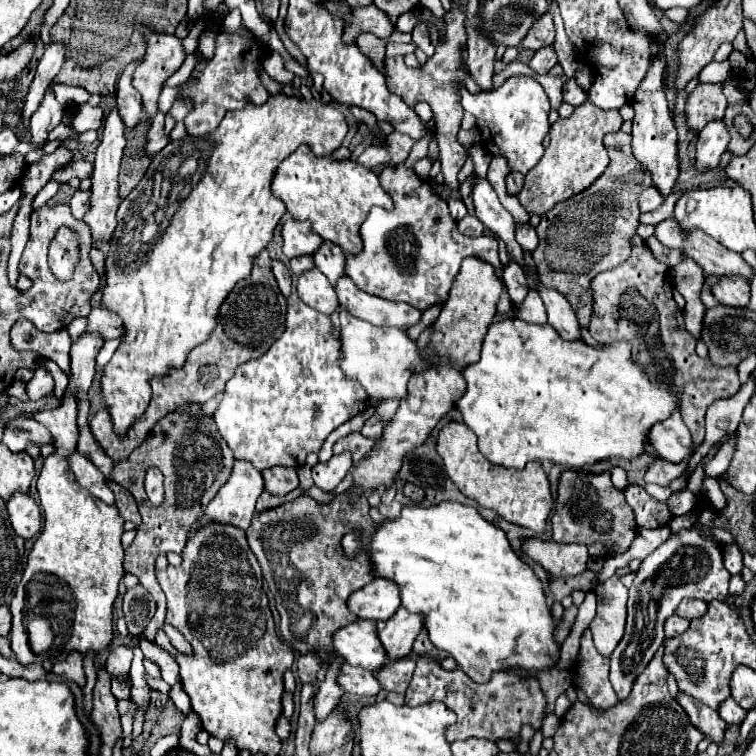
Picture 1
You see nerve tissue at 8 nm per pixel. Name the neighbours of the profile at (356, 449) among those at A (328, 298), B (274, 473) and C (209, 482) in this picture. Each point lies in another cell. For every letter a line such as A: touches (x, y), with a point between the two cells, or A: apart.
A: apart
B: apart
C: apart

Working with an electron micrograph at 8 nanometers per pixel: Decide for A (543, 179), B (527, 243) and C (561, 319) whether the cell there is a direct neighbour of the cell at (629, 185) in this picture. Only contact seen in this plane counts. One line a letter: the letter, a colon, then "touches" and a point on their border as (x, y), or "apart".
A: touches (586, 188)
B: touches (538, 240)
C: touches (563, 296)

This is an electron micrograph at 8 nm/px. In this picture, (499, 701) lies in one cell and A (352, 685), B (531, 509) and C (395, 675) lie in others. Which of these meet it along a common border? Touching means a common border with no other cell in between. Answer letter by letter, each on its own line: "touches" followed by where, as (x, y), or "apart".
A: apart
B: apart
C: touches (411, 677)

